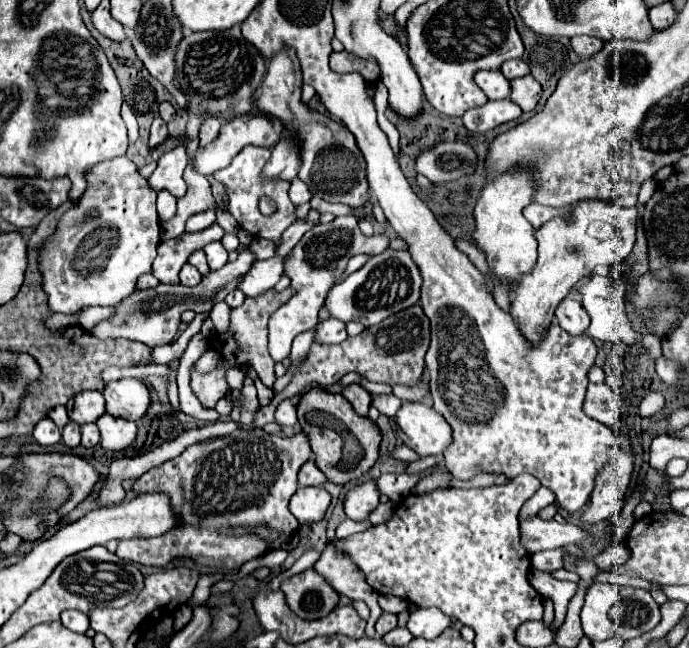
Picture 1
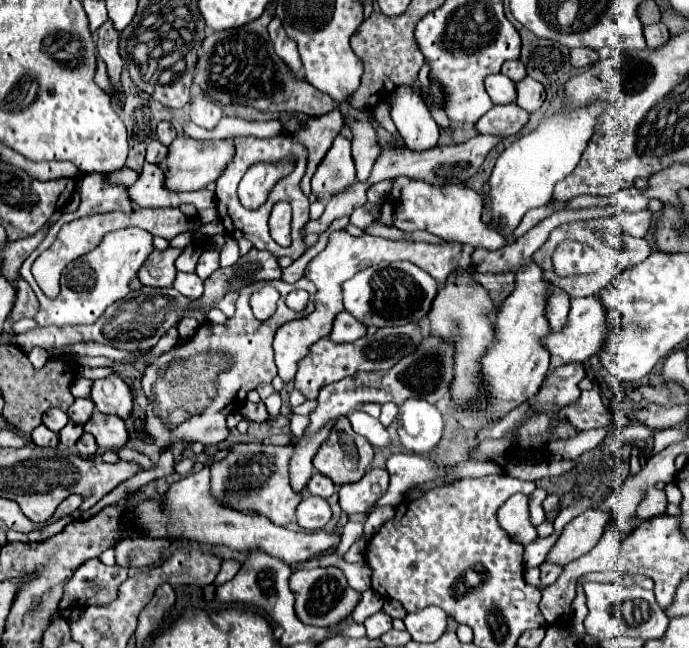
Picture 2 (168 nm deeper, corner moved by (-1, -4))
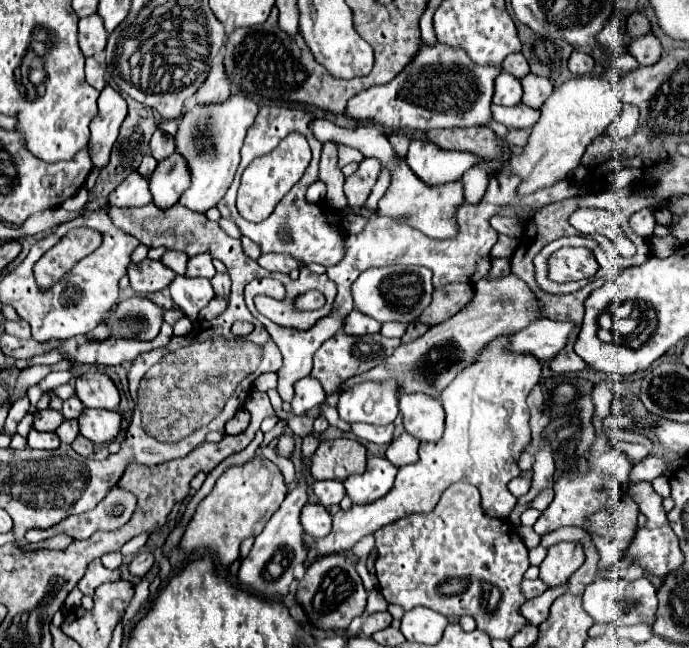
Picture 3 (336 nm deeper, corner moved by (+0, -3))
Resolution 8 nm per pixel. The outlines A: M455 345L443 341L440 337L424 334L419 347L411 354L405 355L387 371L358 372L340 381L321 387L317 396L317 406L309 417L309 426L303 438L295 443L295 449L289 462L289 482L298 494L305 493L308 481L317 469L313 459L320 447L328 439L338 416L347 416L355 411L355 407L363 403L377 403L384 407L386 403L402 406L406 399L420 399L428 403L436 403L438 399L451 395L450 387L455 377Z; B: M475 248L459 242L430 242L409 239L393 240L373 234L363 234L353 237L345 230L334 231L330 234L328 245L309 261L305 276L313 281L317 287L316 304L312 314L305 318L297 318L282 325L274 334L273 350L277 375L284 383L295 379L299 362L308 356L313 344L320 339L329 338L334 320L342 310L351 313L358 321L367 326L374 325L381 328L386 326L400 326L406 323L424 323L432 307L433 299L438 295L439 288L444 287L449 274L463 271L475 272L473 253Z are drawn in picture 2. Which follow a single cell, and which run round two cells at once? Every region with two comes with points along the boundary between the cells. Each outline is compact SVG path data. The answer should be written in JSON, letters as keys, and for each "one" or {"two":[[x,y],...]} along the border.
{"A":{"two":[[336,418],[332,418],[314,433],[303,437]]},"B":{"two":[[439,287],[425,271],[409,260],[383,260],[358,270],[342,285],[344,309]]}}

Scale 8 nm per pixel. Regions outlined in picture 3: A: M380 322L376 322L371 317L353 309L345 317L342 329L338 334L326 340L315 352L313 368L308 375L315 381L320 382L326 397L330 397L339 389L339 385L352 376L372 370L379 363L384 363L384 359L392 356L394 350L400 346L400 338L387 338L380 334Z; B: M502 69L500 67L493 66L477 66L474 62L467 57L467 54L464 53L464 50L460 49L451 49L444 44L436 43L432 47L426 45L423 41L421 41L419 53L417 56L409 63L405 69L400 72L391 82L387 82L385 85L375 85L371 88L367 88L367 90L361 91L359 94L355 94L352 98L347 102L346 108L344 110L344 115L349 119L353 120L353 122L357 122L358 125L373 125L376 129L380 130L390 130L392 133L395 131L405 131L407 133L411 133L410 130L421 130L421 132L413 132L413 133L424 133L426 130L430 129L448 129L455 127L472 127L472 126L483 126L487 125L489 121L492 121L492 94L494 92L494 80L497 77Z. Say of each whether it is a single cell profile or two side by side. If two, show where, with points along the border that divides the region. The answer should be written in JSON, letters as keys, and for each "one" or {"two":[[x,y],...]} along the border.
{"A":{"two":[[342,329],[345,333],[353,335],[378,333]]},"B":"one"}

